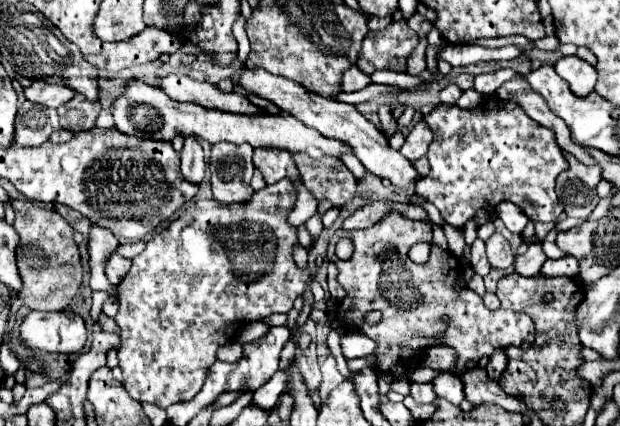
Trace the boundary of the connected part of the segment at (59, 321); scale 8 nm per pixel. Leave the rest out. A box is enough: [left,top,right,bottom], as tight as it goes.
[22,312,86,352]

